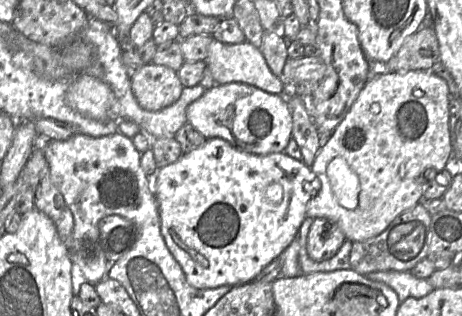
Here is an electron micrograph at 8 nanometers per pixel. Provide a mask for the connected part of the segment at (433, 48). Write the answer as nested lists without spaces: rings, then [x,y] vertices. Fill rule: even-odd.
[[[432,27],[409,36],[399,51],[385,64],[372,63],[372,75],[388,72],[429,70],[440,62],[439,43]]]

